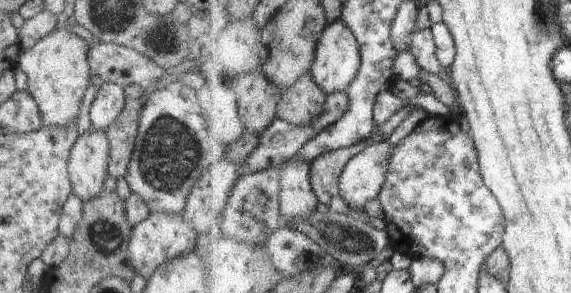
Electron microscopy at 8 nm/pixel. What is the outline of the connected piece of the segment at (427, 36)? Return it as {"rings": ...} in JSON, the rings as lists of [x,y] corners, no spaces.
{"rings":[[[430,26],[429,28],[424,28],[424,30],[415,32],[415,35],[409,42],[411,50],[418,58],[419,64],[424,68],[426,74],[434,73],[439,75],[443,70],[448,71],[442,67],[441,60],[438,59],[437,40],[436,36],[434,35],[432,26]]]}

